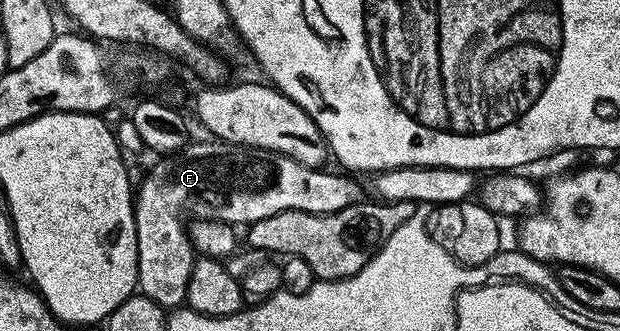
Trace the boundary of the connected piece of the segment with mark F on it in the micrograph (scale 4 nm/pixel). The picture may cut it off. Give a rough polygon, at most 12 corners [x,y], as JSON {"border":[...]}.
{"border":[[218,139],[160,156],[133,197],[137,289],[186,302],[183,213],[234,227],[365,197],[354,176]]}

